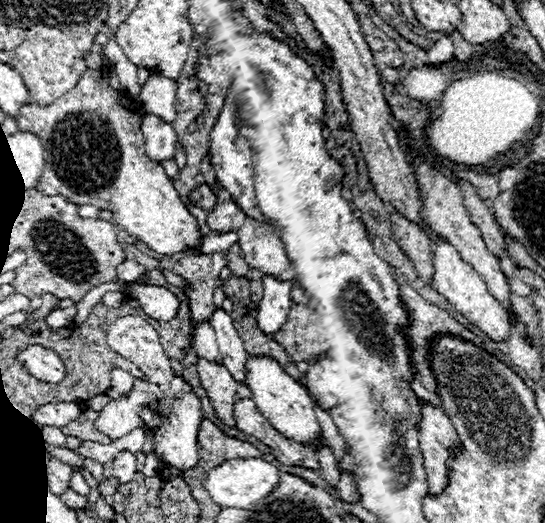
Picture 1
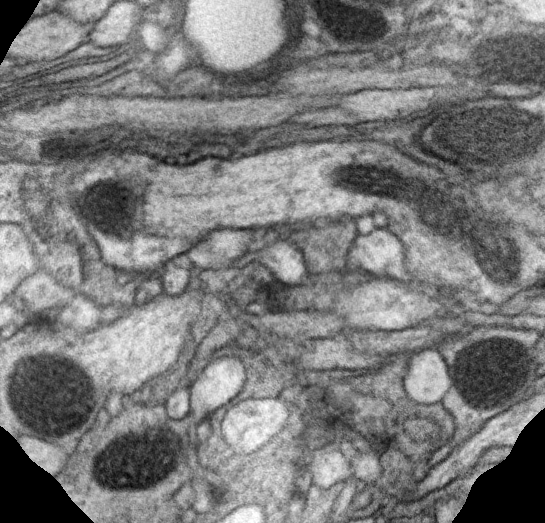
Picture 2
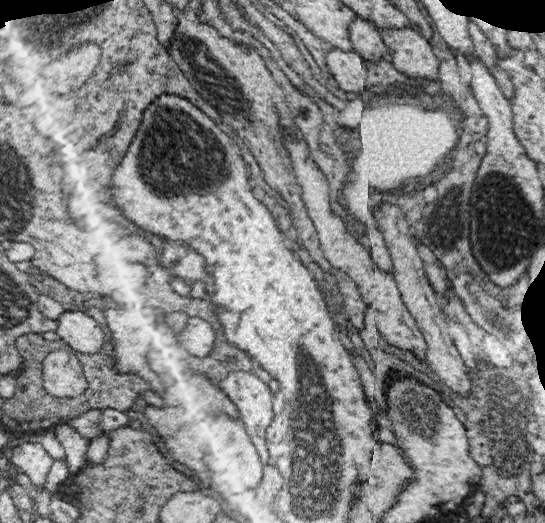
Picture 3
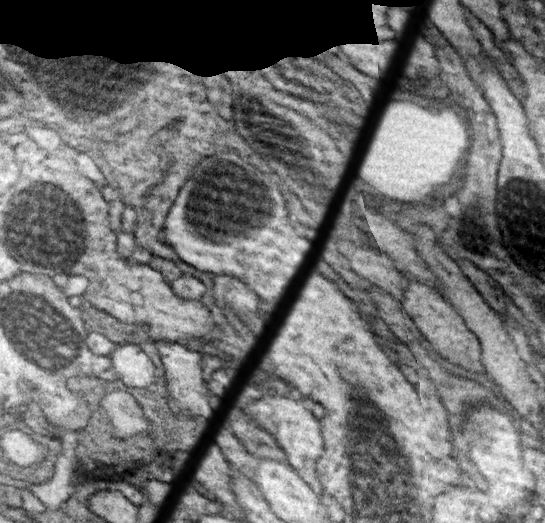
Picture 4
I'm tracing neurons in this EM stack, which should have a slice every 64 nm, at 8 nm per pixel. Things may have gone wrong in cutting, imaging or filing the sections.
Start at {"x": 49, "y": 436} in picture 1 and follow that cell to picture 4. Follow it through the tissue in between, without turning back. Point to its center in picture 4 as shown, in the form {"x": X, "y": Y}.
{"x": 31, "y": 504}

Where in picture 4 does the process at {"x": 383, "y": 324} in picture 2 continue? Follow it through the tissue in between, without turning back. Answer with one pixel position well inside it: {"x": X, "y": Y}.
{"x": 290, "y": 497}

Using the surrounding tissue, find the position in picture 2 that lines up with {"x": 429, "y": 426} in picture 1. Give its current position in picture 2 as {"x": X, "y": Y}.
{"x": 472, "y": 199}

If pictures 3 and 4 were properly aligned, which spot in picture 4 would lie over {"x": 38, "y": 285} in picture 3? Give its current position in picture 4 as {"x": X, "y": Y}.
{"x": 88, "y": 320}

